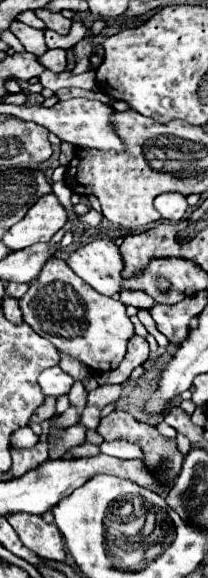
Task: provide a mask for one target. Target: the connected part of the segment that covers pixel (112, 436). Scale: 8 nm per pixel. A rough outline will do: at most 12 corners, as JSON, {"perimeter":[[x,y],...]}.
{"perimeter":[[123,410],[101,418],[105,442],[137,444],[155,474],[179,476],[177,442]]}

